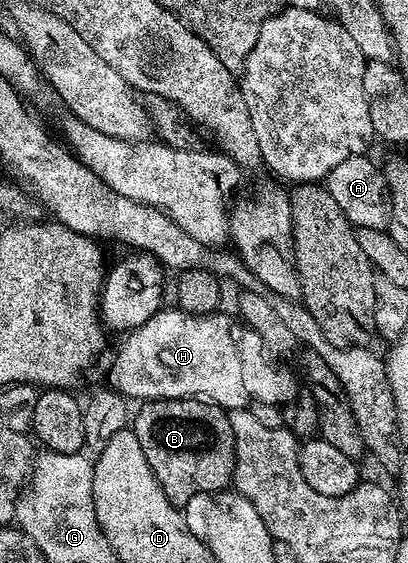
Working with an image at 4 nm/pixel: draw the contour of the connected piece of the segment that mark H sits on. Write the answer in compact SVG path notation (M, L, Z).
M163 308L152 316L152 320L148 320L144 324L140 324L135 330L129 331L125 335L126 338L118 346L118 351L114 354L114 363L110 366L110 382L109 385L117 390L128 400L153 400L155 398L201 398L204 402L217 404L223 410L229 412L232 410L245 410L248 406L248 399L244 396L243 377L248 373L247 367L242 367L242 354L238 351L238 342L234 339L234 326L230 323L230 318L223 312L215 312L212 314L190 314L187 310L181 308Z

